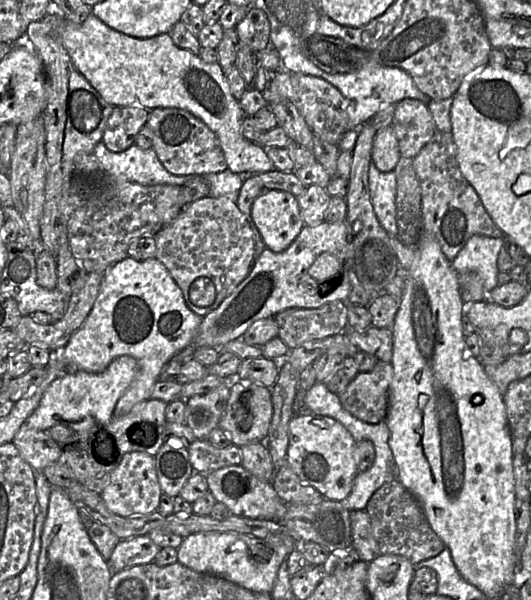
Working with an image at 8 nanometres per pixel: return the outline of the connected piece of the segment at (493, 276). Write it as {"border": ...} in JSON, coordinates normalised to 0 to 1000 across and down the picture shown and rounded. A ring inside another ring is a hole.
{"border":[[[891,392],[849,435],[861,455],[898,453],[911,482],[921,487],[938,477],[940,455],[936,432],[947,408],[949,393],[928,397],[911,392]]]}

